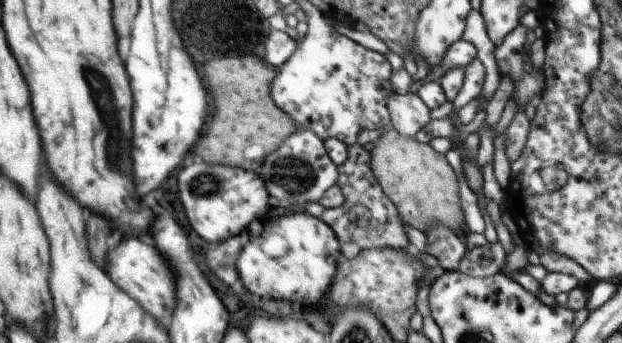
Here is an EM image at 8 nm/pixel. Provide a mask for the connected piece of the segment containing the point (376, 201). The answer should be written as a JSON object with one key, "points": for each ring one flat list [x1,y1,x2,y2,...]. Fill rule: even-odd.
{"points":[[358,143,347,146,346,150,348,150,346,162,342,166,337,166,337,185,344,192,344,204,340,208,325,209,319,219,334,230,341,243,356,243,361,250,386,247,404,249,410,246,408,234,404,232,405,224,397,208,386,196,372,172,370,152]]}

